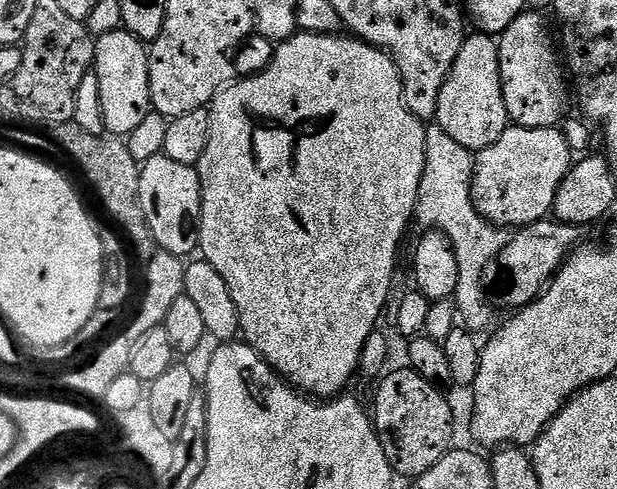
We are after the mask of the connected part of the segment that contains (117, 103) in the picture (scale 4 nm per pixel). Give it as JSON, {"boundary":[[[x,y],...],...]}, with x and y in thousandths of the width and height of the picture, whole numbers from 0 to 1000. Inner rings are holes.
{"boundary":[[[199,59],[160,74],[154,82],[154,90],[152,151],[159,157],[159,182],[165,182],[169,258],[183,278],[206,280],[212,268],[224,264],[224,256],[230,256],[230,247],[237,247],[237,239],[248,225],[246,192],[243,190],[243,141],[240,139],[241,98],[229,80]]]}

